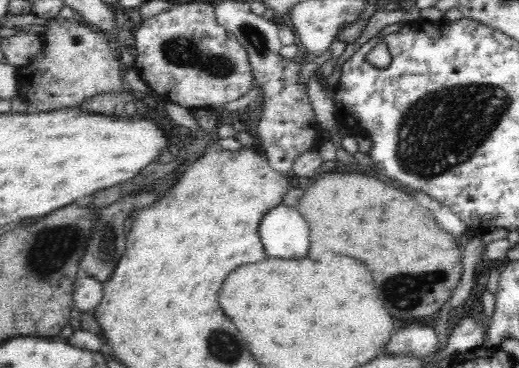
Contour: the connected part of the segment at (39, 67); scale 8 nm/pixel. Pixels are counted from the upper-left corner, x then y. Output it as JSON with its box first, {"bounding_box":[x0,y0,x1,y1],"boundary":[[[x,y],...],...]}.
{"bounding_box":[16,16,124,114],"boundary":[[[57,16],[52,21],[49,19],[48,23],[47,31],[44,32],[44,53],[16,72],[20,98],[27,105],[27,112],[35,114],[53,109],[77,108],[86,98],[100,96],[101,93],[120,93],[124,89],[124,86],[121,88],[121,70],[124,66],[119,66],[120,59],[111,52],[105,33],[91,29],[82,20],[67,20]]]}

